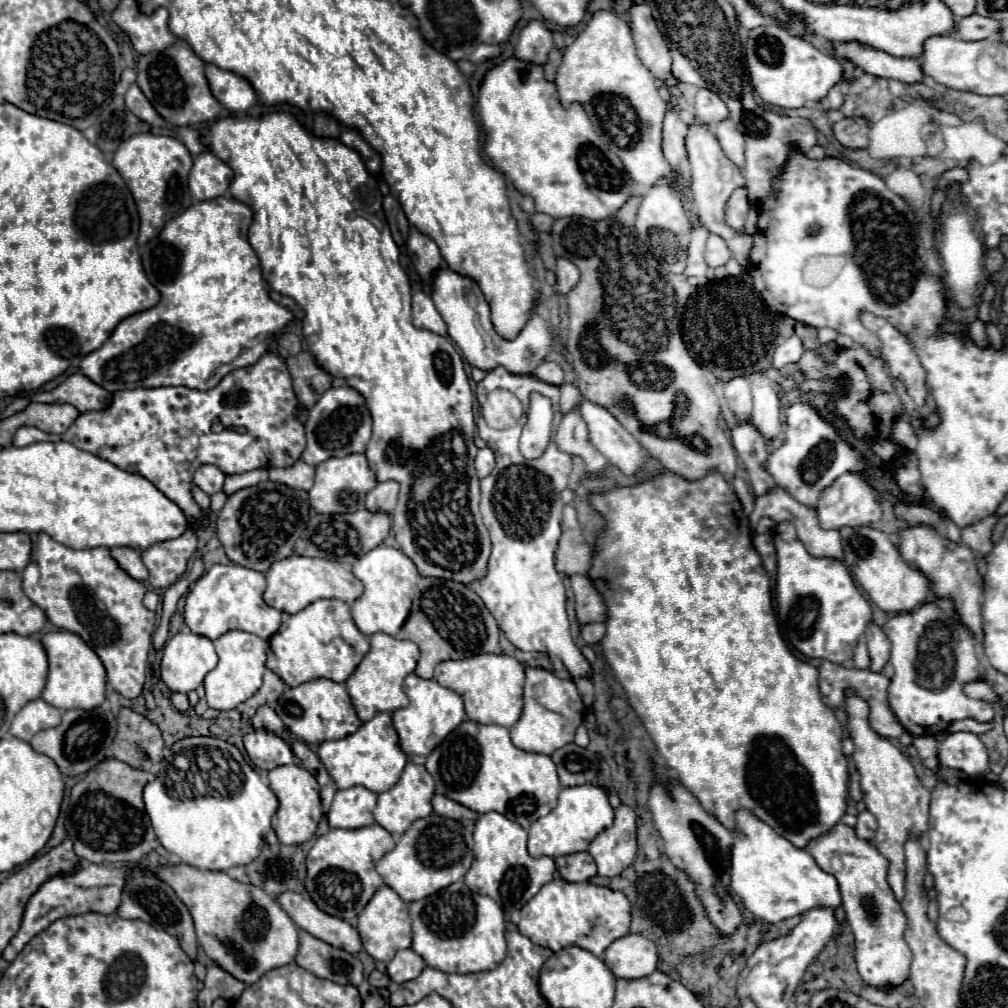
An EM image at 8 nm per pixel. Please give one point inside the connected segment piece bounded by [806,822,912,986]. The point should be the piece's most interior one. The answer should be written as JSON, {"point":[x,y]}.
{"point":[875,916]}

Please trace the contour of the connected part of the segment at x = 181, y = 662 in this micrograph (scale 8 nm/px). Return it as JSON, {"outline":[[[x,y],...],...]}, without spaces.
{"outline":[[[192,632],[174,634],[166,646],[160,664],[160,680],[172,692],[196,690],[204,676],[218,664],[214,644]]]}

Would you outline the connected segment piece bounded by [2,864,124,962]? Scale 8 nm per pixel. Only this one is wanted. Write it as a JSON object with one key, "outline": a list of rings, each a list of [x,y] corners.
{"outline":[[[88,864],[86,868],[80,868],[72,876],[64,878],[52,878],[40,886],[40,890],[28,900],[22,926],[18,934],[10,940],[6,950],[2,952],[2,958],[6,962],[12,962],[18,952],[42,930],[46,930],[56,918],[74,916],[74,914],[86,914],[86,912],[100,912],[100,914],[114,914],[120,904],[120,892],[124,888],[124,870],[122,868],[108,868],[104,864]]]}

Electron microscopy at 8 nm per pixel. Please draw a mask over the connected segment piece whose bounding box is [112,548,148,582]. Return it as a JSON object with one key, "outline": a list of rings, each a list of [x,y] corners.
{"outline":[[[112,548],[112,556],[116,558],[116,562],[136,580],[148,580],[148,570],[142,564],[140,552],[134,548]]]}

